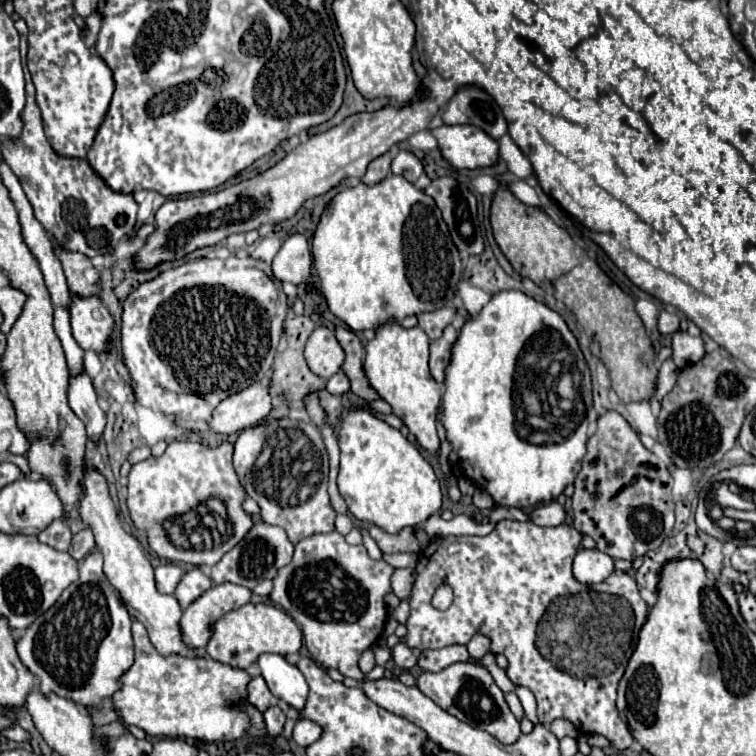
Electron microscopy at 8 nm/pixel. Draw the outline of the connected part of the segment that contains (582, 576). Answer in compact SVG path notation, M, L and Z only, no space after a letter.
M580 549L574 557L574 577L580 583L602 583L612 571L612 557L598 549Z

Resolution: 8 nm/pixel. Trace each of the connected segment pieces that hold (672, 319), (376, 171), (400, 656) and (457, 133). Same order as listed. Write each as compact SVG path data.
M664 309L664 311L660 313L660 317L658 317L658 331L660 331L662 335L676 333L676 331L678 331L678 323L680 323L678 315L672 313L672 311L666 311L666 309Z
M384 153L384 155L380 155L378 159L374 159L374 161L368 165L368 171L366 171L366 175L362 177L362 183L364 183L364 185L376 185L376 183L388 179L388 177L390 177L390 161L392 161L390 153Z
M398 643L392 649L392 659L400 671L410 671L416 665L416 657L412 655L412 651L404 643Z
M442 125L434 129L442 157L456 169L482 169L500 161L500 145L472 125Z

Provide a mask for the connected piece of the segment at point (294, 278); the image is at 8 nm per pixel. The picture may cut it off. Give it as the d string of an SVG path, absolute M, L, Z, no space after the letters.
M300 233L290 235L278 255L272 261L272 271L278 281L288 281L294 285L304 283L310 277L312 253L308 247L308 239Z

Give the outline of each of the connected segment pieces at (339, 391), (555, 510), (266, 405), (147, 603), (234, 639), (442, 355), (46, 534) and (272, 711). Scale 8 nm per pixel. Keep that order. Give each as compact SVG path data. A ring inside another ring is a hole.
M336 373L336 375L332 375L332 377L328 379L326 389L328 389L328 393L332 393L332 395L344 395L344 393L350 391L350 381L348 381L348 377L346 377L344 373Z
M558 501L540 505L530 515L532 515L532 523L536 523L540 527L558 527L566 519L566 511L564 511L564 507Z
M254 383L248 389L224 399L212 415L210 429L216 433L236 433L258 425L274 409L268 383Z
M84 467L82 487L84 487L84 495L76 503L78 511L80 511L80 519L88 529L92 529L94 539L96 539L96 547L104 555L104 575L120 591L128 613L134 619L138 619L140 623L144 623L144 627L148 629L150 641L158 649L160 655L172 655L172 653L186 655L186 657L188 655L198 655L196 649L188 649L182 643L180 625L178 625L182 609L180 609L174 595L160 595L156 591L154 567L150 565L150 561L148 561L142 545L138 543L138 539L122 527L122 521L118 517L118 509L116 509L116 505L110 497L108 483L106 483L104 475L94 467L92 469Z
M248 603L236 611L230 611L214 623L212 631L214 633L206 653L220 663L228 663L240 669L248 669L262 653L298 653L304 637L302 627L282 607L274 607L272 603Z
M448 325L444 329L444 335L430 343L430 373L438 383L444 381L444 371L452 359L452 349L458 341L458 333L458 329Z
M56 519L56 523L48 525L40 535L38 539L58 551L68 551L70 547L70 541L72 541L72 533L70 533L70 527L66 525L64 519Z
M270 707L268 711L264 711L266 735L268 737L280 737L280 733L284 729L284 721L286 721L286 715L282 713L280 707Z

